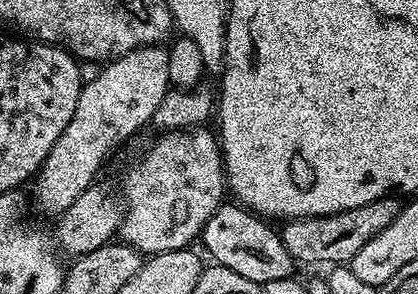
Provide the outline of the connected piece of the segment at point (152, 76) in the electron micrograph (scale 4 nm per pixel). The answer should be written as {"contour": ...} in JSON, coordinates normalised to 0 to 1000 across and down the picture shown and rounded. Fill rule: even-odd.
{"contour":[[[354,150],[349,163],[325,163],[304,184],[263,204],[249,221],[251,231],[225,272],[201,276],[189,347],[179,347],[179,388],[170,388],[170,415],[151,429],[151,456],[132,469],[132,497],[112,524],[112,537],[98,558],[98,578],[84,602],[89,629],[74,653],[74,680],[89,690],[98,721],[110,721],[124,741],[136,741],[156,721],[165,701],[203,646],[218,636],[234,609],[232,582],[251,558],[251,541],[278,510],[287,490],[313,473],[337,432],[364,412],[380,347],[390,347],[390,327],[409,303],[404,255],[400,252],[402,173],[373,150]]]}

